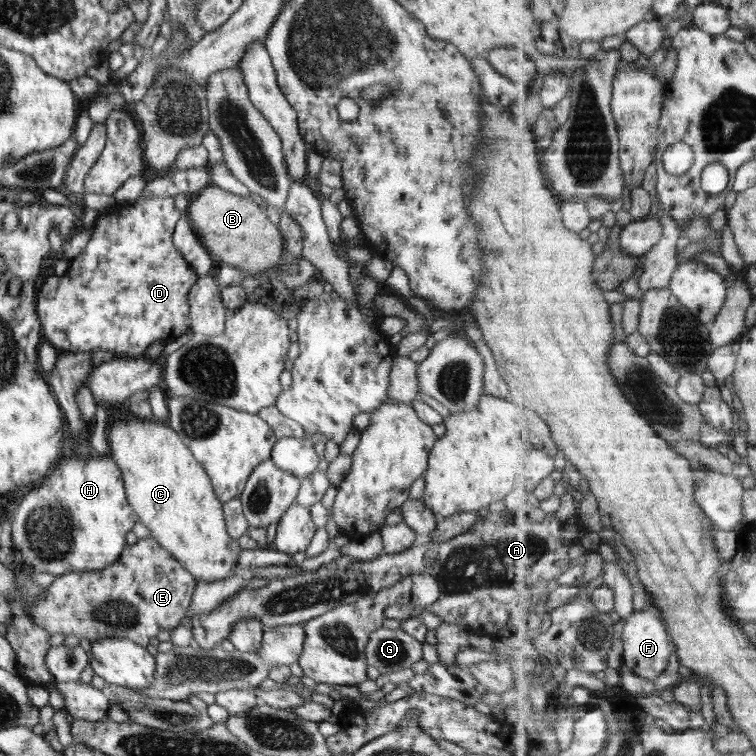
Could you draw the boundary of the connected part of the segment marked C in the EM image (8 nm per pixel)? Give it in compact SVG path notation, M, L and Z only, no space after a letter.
M124 412L124 418L122 420L116 420L112 426L110 426L110 436L108 437L109 442L109 455L113 458L122 473L124 481L125 494L130 504L130 507L137 514L137 520L142 522L144 526L150 529L151 537L162 547L165 548L192 576L196 579L205 580L206 582L214 582L216 580L226 580L230 578L238 569L238 557L241 553L238 539L232 538L228 534L224 513L223 504L218 501L211 484L210 477L207 472L200 466L200 463L195 459L193 452L186 446L178 433L174 431L166 423L151 422L149 419L140 419L134 417L130 412Z

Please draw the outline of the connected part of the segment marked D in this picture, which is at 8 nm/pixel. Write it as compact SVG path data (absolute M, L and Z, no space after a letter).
M140 195L140 197L138 197L136 201L132 201L132 203L128 202L118 208L116 205L113 205L103 210L92 227L93 233L83 253L72 258L67 269L59 271L56 276L50 276L50 278L44 282L42 292L38 294L38 306L40 306L40 308L37 308L37 313L42 325L42 335L44 339L54 345L55 349L58 351L97 353L107 357L118 354L120 358L138 359L145 356L148 348L150 348L154 342L168 344L175 338L178 338L178 336L188 333L191 328L191 316L187 296L199 275L196 274L190 264L184 260L184 257L178 252L178 249L173 243L175 226L182 215L180 209L176 209L173 197L167 195L161 195L160 198Z

